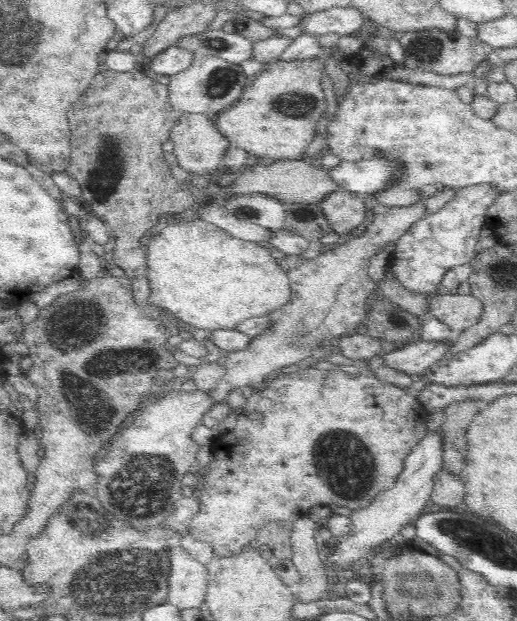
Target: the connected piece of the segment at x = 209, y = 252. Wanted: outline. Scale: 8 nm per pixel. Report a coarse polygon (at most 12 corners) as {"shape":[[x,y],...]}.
{"shape":[[204,220],[151,236],[155,307],[200,334],[292,299],[262,243]]}

